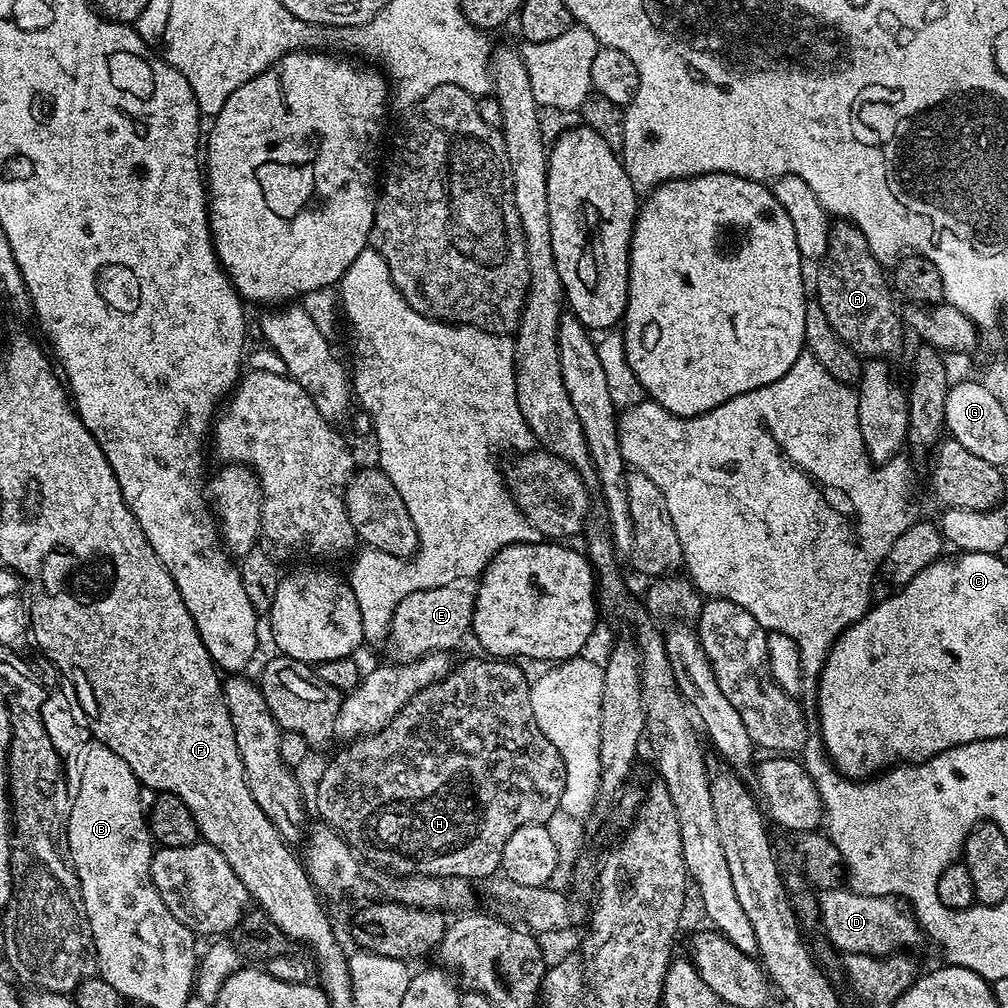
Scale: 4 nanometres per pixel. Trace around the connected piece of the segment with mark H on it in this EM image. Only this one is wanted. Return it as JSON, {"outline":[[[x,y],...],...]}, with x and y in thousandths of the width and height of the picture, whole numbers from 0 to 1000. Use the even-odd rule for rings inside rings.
{"outline":[[[479,653],[480,655],[460,655],[451,660],[448,666],[442,669],[442,673],[438,673],[435,677],[431,677],[427,681],[423,681],[423,685],[419,685],[415,688],[411,688],[411,692],[407,692],[407,696],[403,696],[403,700],[399,700],[399,704],[395,704],[395,708],[385,717],[378,726],[371,726],[368,730],[353,732],[348,735],[349,738],[342,746],[337,746],[325,759],[321,762],[321,767],[317,770],[317,775],[313,778],[313,806],[318,810],[320,816],[324,820],[332,821],[333,825],[341,833],[345,834],[348,841],[352,841],[354,849],[358,854],[364,855],[378,863],[384,863],[386,866],[395,869],[436,869],[438,871],[455,871],[457,874],[465,875],[464,873],[483,874],[485,871],[491,870],[496,865],[496,856],[498,855],[498,843],[502,839],[502,834],[506,832],[506,827],[510,827],[510,823],[514,823],[523,817],[544,817],[547,814],[548,809],[553,809],[556,806],[556,793],[558,792],[558,784],[562,780],[562,760],[558,756],[558,748],[554,748],[554,744],[546,736],[546,732],[542,732],[542,728],[534,728],[534,716],[528,714],[528,701],[526,700],[526,671],[523,671],[518,664],[515,663],[515,658],[509,657],[504,653]],[[518,726],[528,730],[528,734],[524,734],[522,744],[518,744],[516,740],[520,738],[516,734],[514,738],[514,728],[518,732]]]}

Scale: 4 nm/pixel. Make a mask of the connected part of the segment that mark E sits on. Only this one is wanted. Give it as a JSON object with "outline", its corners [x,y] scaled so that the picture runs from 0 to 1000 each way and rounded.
{"outline":[[[456,573],[442,582],[411,586],[399,593],[386,619],[385,637],[388,637],[391,653],[396,658],[408,658],[425,648],[449,646],[468,622],[472,581],[471,574]]]}

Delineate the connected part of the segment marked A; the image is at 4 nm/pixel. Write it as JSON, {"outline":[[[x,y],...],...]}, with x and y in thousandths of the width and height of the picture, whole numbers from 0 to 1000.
{"outline":[[[830,217],[823,228],[819,252],[811,266],[813,267],[810,270],[808,298],[815,304],[815,312],[819,312],[831,335],[835,335],[835,339],[845,344],[854,355],[887,352],[897,337],[899,325],[894,311],[893,313],[889,311],[882,275],[873,267],[876,266],[874,259],[863,248],[855,230],[840,218]]]}

